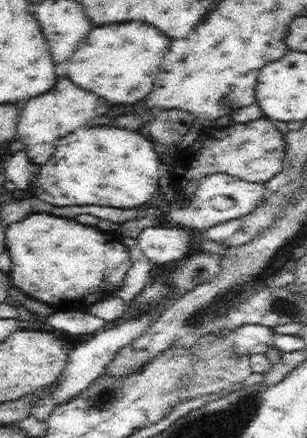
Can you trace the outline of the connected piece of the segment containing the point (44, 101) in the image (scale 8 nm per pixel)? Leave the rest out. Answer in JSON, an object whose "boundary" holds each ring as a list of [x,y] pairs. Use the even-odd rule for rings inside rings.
{"boundary":[[[57,75],[48,91],[34,94],[24,99],[17,121],[17,138],[23,144],[35,144],[36,142],[54,143],[54,137],[62,137],[64,133],[70,133],[78,127],[84,127],[98,115],[100,107],[100,95],[94,91],[86,91],[80,85],[76,85],[72,78],[66,75]]]}

